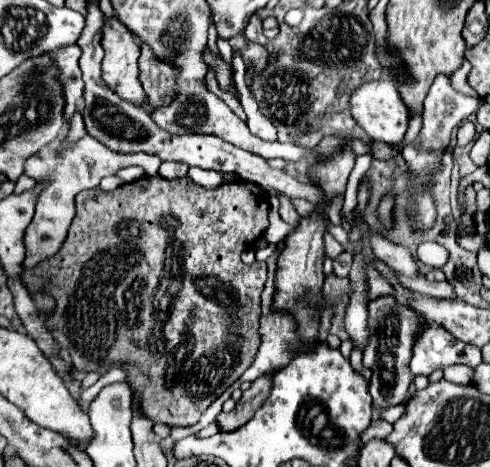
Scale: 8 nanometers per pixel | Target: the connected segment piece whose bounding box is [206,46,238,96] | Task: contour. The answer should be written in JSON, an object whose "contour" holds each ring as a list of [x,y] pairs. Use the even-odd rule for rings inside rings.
{"contour":[[[206,46],[206,64],[210,64],[210,68],[214,68],[220,88],[238,96],[238,92],[232,86],[232,66],[226,60],[222,60],[222,56],[214,56],[208,46]]]}

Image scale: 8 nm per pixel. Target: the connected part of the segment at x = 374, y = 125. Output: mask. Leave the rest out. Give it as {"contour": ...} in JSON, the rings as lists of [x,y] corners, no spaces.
{"contour":[[[382,78],[378,82],[370,82],[370,84],[364,84],[364,86],[356,88],[354,94],[352,94],[350,106],[352,106],[352,114],[354,114],[356,122],[366,130],[366,134],[372,140],[386,142],[390,146],[396,146],[396,144],[400,144],[404,140],[406,130],[408,130],[410,110],[404,104],[404,100],[402,100],[400,92],[396,90],[394,82]]]}

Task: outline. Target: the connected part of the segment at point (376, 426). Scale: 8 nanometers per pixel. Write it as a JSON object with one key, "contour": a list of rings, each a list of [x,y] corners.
{"contour":[[[374,420],[366,432],[362,432],[362,444],[368,444],[372,438],[386,438],[392,432],[392,424],[384,420]]]}

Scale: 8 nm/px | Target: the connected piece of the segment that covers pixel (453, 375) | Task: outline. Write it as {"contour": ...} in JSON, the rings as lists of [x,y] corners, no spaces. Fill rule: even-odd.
{"contour":[[[450,366],[444,370],[444,378],[452,384],[470,384],[474,378],[474,370],[466,366]]]}

